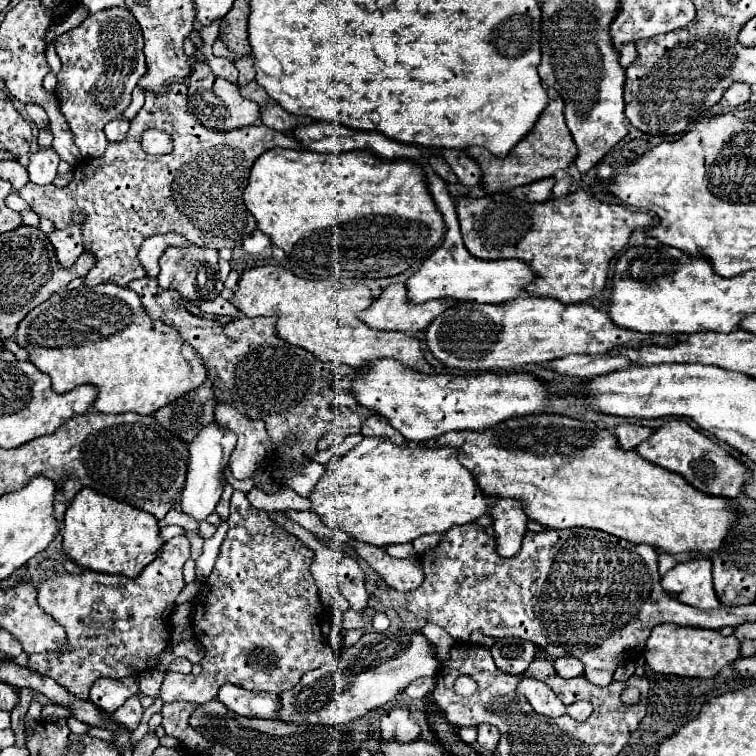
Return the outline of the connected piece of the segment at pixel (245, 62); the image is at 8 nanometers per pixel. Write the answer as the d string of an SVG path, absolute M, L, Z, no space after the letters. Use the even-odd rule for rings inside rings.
M247 54L247 56L241 56L239 60L235 60L235 66L239 68L239 80L237 80L237 84L247 84L247 82L251 82L253 78L255 78L255 66L253 66L253 56L251 54Z

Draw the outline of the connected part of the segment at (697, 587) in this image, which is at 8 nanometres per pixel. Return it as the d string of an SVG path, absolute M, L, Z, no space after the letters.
M697 558L677 564L663 576L661 586L669 596L689 606L701 610L711 610L721 606L711 582L711 560L707 558Z

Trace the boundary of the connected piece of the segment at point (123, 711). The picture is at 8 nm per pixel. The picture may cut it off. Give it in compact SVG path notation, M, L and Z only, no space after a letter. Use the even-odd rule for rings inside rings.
M137 696L129 698L119 710L113 712L113 718L117 722L121 722L123 726L127 726L129 730L135 730L139 726L141 716L143 716L143 706L141 706L141 702L139 702Z

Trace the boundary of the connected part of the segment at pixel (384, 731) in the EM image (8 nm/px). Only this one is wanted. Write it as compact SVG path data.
M397 704L395 708L387 710L381 716L381 736L385 742L413 742L421 736L419 726L409 716L407 708L403 704Z

